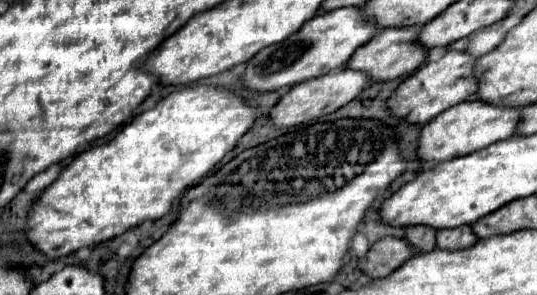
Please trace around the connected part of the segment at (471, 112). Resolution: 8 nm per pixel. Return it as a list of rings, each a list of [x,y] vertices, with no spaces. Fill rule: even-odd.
[[[481,100],[473,102],[461,102],[445,112],[441,112],[437,118],[433,118],[429,124],[421,128],[419,140],[417,140],[417,156],[421,162],[433,166],[451,158],[467,156],[471,152],[477,152],[493,142],[505,140],[511,134],[515,134],[519,124],[519,112],[521,108],[503,108],[503,106],[491,106]]]

